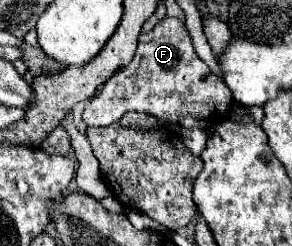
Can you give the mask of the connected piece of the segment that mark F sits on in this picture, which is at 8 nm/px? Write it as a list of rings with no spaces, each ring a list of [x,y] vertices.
[[[164,17],[150,33],[140,35],[136,69],[124,67],[110,77],[98,97],[84,109],[84,123],[90,127],[108,127],[126,111],[148,113],[156,119],[182,127],[210,129],[222,123],[232,109],[232,93],[228,87],[210,75],[208,65],[196,55],[190,33],[178,17]]]

